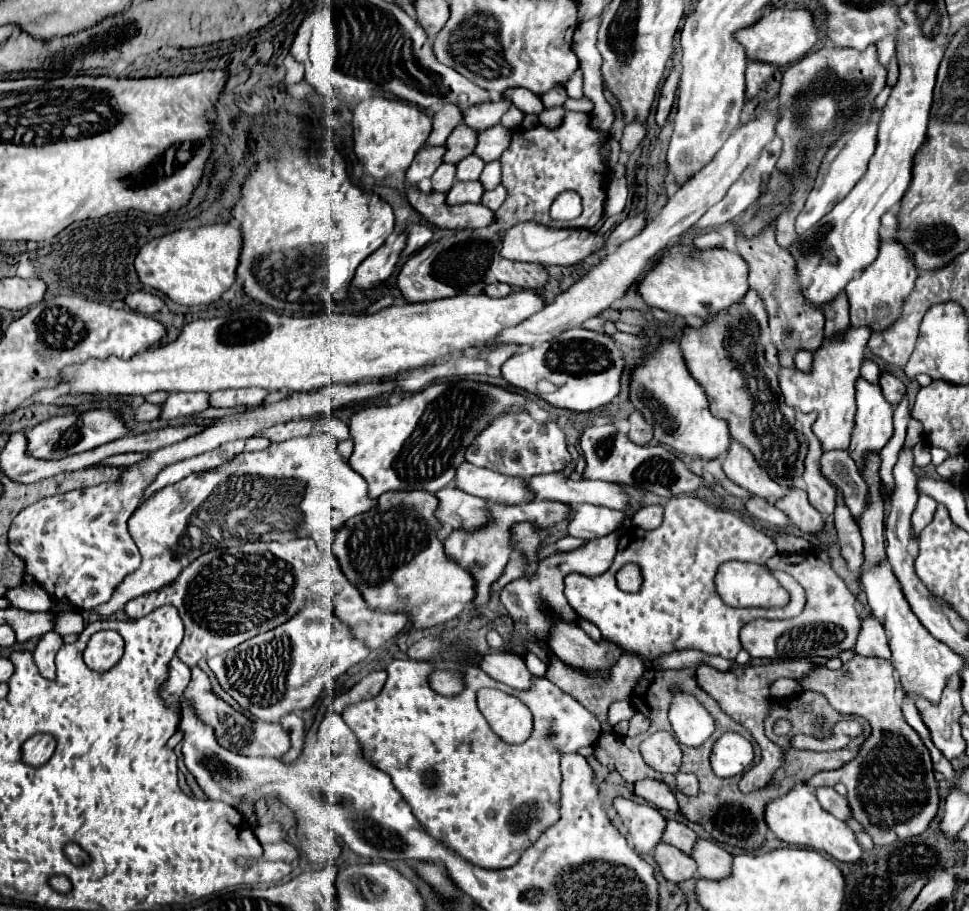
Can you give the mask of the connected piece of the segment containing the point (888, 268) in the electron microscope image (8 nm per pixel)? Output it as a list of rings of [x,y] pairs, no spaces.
[[[895,239],[883,241],[881,253],[873,261],[873,265],[869,265],[869,269],[865,269],[865,273],[861,273],[857,279],[853,279],[845,289],[845,293],[849,297],[851,325],[869,327],[873,333],[881,333],[881,331],[889,329],[901,317],[905,297],[909,297],[909,293],[913,291],[915,279],[917,279],[917,269],[911,263],[905,247],[899,245]]]

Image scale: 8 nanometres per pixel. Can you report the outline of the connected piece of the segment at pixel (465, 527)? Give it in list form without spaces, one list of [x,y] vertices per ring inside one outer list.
[[[441,489],[435,493],[439,499],[435,517],[441,525],[449,525],[453,531],[473,533],[483,529],[489,523],[487,501],[475,495],[469,495],[461,489]]]

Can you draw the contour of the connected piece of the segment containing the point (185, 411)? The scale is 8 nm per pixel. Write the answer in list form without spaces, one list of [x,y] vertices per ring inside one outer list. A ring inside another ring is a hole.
[[[171,393],[163,403],[161,419],[195,415],[209,409],[209,393]]]

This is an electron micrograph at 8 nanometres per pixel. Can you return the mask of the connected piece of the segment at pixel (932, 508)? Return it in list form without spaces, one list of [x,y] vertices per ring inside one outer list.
[[[921,495],[919,501],[917,501],[917,509],[913,511],[913,519],[911,519],[911,521],[913,521],[913,529],[915,529],[917,535],[919,535],[919,531],[921,531],[925,525],[931,523],[935,511],[937,511],[937,503],[935,503],[931,497]]]

